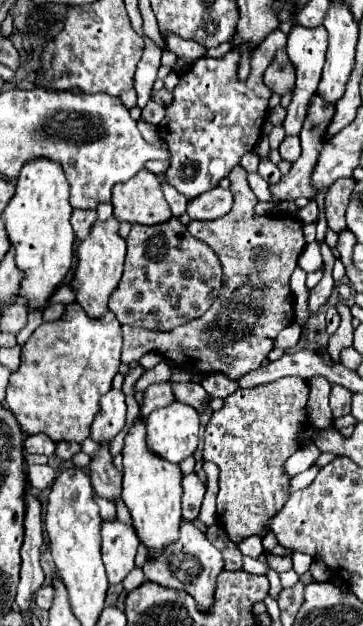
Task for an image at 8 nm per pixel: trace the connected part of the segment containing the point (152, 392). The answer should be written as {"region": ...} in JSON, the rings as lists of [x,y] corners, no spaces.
{"region":[[[171,382],[151,384],[145,390],[145,400],[143,400],[143,406],[141,406],[141,414],[149,416],[153,410],[169,406],[173,402],[175,402],[175,396],[173,396],[173,390],[171,390]]]}

